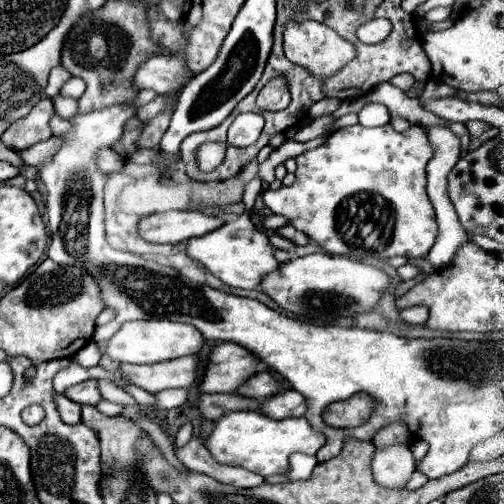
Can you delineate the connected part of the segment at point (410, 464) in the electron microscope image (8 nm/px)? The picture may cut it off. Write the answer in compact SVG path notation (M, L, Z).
M409 444L381 448L373 456L373 478L383 488L405 488L415 472L415 460Z

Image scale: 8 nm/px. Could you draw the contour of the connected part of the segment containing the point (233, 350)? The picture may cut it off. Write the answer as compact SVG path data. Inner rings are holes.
M221 342L213 348L211 360L205 372L203 382L199 384L201 392L235 392L243 380L249 380L259 370L259 360L243 346L233 342Z

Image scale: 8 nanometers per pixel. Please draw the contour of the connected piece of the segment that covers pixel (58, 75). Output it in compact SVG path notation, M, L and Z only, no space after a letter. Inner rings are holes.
M57 66L57 68L53 68L51 70L51 78L49 78L49 84L47 84L47 90L45 90L45 94L47 94L47 98L49 100L53 100L57 94L59 94L59 90L61 90L61 86L67 82L71 78L71 74L63 68L63 66Z

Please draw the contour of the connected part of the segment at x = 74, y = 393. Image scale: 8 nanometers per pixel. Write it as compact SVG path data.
M85 380L85 382L69 388L67 398L77 404L93 404L93 406L103 400L103 396L97 388L97 380Z

